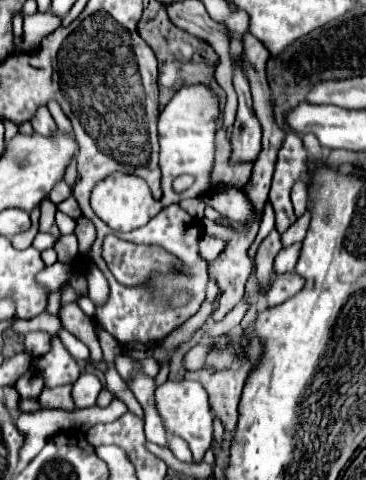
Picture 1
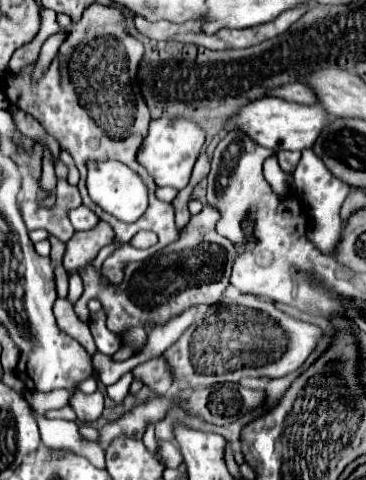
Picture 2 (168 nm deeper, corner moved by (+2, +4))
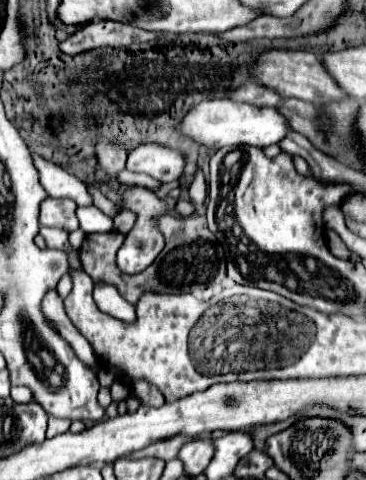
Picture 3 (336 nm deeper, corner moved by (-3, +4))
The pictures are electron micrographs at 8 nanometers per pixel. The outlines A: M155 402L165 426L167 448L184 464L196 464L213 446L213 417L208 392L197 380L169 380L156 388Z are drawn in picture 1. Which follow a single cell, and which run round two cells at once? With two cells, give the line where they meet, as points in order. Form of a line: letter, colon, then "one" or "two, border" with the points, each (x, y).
A: two, border (166, 431), (170, 431), (184, 440), (196, 462)

